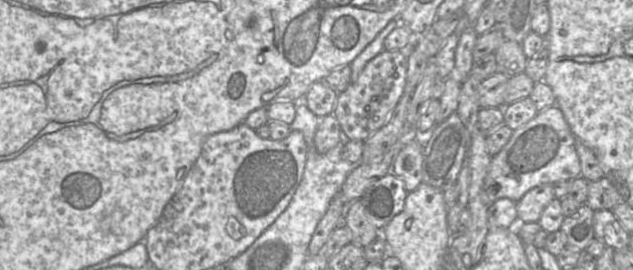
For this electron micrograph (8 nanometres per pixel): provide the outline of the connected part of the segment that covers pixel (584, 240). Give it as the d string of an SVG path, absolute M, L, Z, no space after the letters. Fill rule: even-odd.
M582 204L576 212L565 217L561 225L561 230L566 234L567 245L578 247L585 251L590 242L594 239L592 210L587 204Z

